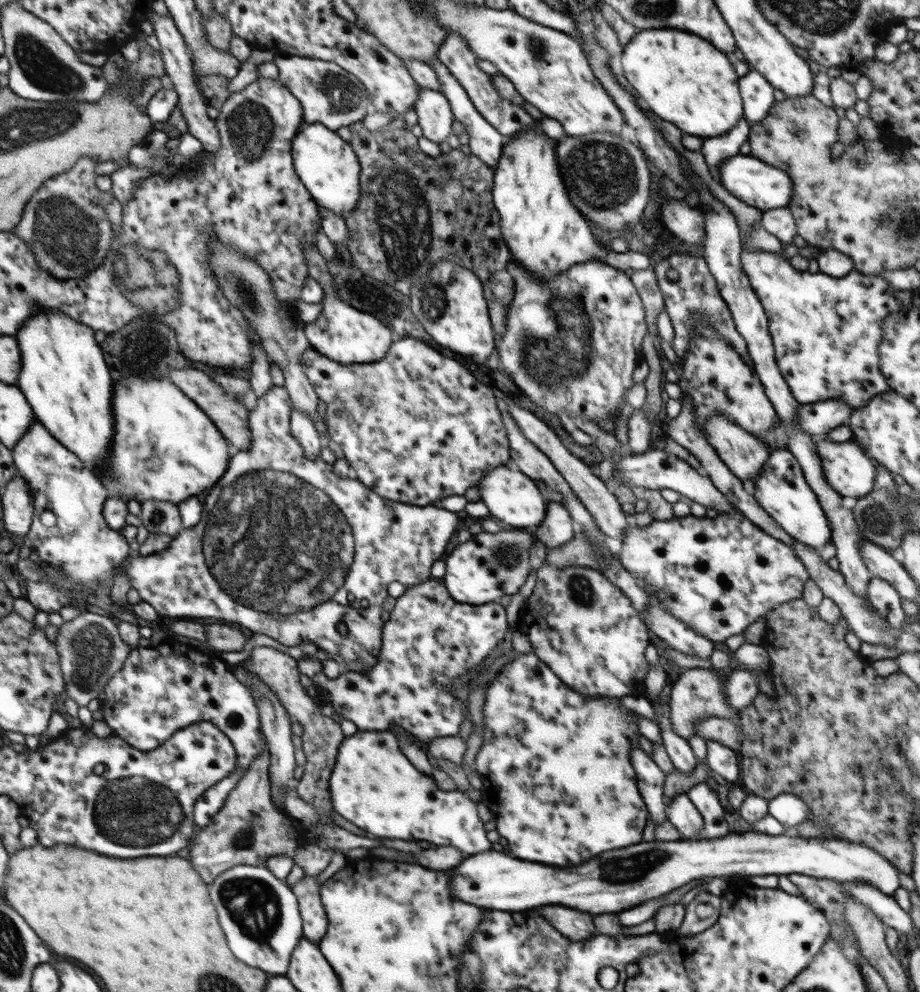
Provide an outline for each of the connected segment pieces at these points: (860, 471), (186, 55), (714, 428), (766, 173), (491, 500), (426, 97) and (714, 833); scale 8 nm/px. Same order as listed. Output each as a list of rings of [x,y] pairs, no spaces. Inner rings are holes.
[[[828,436],[814,441],[825,479],[838,494],[859,499],[873,490],[876,466],[858,444],[837,443]]]
[[[170,13],[165,16],[158,16],[152,23],[154,34],[157,36],[160,43],[159,51],[162,53],[167,72],[166,75],[168,75],[170,79],[171,86],[175,88],[175,91],[178,92],[179,95],[178,106],[181,108],[184,119],[186,119],[186,123],[188,124],[188,133],[203,144],[205,151],[210,153],[216,152],[221,145],[218,128],[215,126],[214,122],[210,121],[206,113],[207,103],[195,83],[193,60],[191,59],[191,54],[186,46],[184,37],[178,30],[173,16]]]
[[[716,413],[708,419],[703,426],[707,441],[715,448],[718,457],[726,467],[748,487],[762,474],[762,468],[770,456],[769,449],[741,426],[738,426],[728,415]]]
[[[740,153],[727,158],[719,166],[719,175],[722,186],[728,192],[761,211],[786,207],[793,195],[793,182],[787,172],[766,164],[751,154]]]
[[[506,465],[492,468],[486,472],[486,476],[477,484],[482,501],[489,510],[489,514],[495,519],[510,524],[514,529],[535,530],[544,520],[547,501],[538,489],[537,481],[524,475],[518,470],[509,470]]]
[[[421,88],[414,109],[424,138],[436,143],[446,141],[455,120],[448,99],[437,90]]]
[[[699,782],[686,792],[703,820],[702,831],[694,840],[714,840],[729,834],[728,824],[724,820],[724,810],[715,791],[707,783]]]

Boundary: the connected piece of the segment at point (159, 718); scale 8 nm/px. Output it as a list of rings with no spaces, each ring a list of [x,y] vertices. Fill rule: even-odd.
[[[164,641],[156,648],[136,646],[129,652],[123,667],[110,677],[103,691],[104,699],[100,700],[99,706],[103,721],[108,723],[114,735],[123,737],[128,744],[144,752],[162,746],[176,731],[194,723],[210,722],[228,734],[238,753],[238,763],[226,779],[211,786],[205,791],[204,800],[196,804],[196,824],[200,826],[210,824],[214,816],[223,810],[231,791],[238,786],[239,780],[251,767],[251,763],[255,762],[265,749],[266,740],[263,738],[260,712],[251,689],[240,683],[234,674],[228,671],[225,661],[214,658],[212,666],[212,658],[206,656],[196,646],[176,641]]]

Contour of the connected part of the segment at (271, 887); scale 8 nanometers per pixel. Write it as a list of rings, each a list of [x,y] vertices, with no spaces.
[[[239,865],[224,872],[223,875],[220,876],[220,878],[216,878],[208,888],[212,888],[212,900],[216,900],[216,909],[220,912],[219,922],[220,924],[224,924],[224,932],[228,932],[228,944],[232,946],[231,951],[235,953],[241,961],[244,961],[244,964],[263,970],[267,972],[268,976],[285,975],[290,964],[291,954],[303,938],[303,920],[299,911],[299,904],[296,895],[286,882],[276,878],[265,866]]]

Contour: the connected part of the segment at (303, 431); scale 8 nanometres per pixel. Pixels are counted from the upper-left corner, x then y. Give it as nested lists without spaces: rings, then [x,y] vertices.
[[[293,408],[289,427],[292,436],[298,441],[308,459],[316,459],[321,456],[322,440],[309,414]]]

